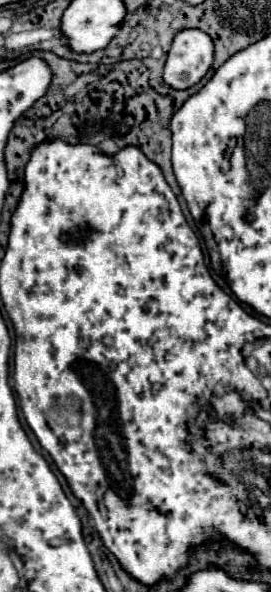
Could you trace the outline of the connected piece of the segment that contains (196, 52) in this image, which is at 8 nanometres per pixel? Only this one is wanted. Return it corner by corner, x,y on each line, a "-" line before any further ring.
183,29
173,39
163,79
173,89
187,89
205,77
211,63
211,37
201,29

